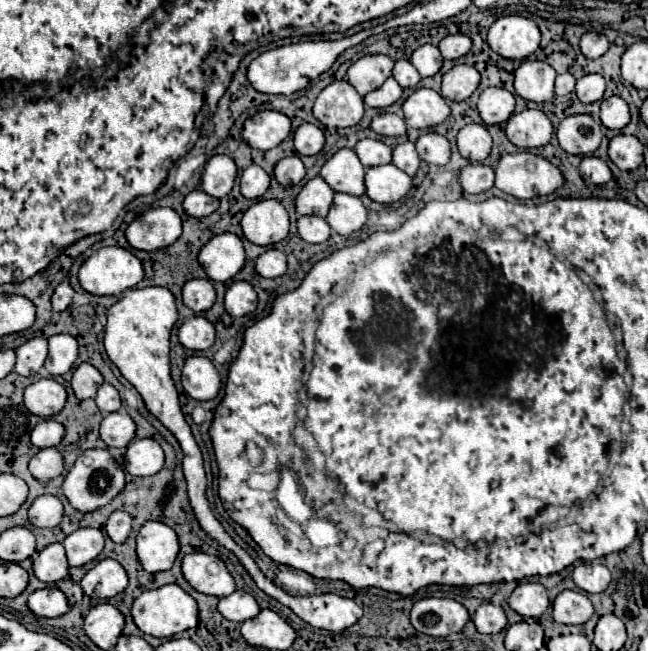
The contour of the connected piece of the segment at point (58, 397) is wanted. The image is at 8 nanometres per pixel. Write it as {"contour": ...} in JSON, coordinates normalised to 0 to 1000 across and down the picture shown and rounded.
{"contour":[[[80,581],[59,584],[59,587],[46,590],[37,599],[37,621],[40,621],[40,627],[49,636],[68,639],[68,642],[86,639],[99,627],[102,611],[105,611],[102,596],[93,587],[80,584]]]}

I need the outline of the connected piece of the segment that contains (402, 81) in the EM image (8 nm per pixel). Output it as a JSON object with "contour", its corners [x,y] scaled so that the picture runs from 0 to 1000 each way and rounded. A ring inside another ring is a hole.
{"contour":[[[614,92],[605,111],[608,123],[620,132],[620,135],[642,135],[648,126],[648,114],[645,108],[630,95],[630,92]]]}

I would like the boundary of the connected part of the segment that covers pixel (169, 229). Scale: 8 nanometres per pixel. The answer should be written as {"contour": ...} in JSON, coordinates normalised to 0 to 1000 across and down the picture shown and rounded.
{"contour":[[[235,320],[194,350],[194,366],[210,384],[247,384],[281,363],[281,338],[265,320]]]}

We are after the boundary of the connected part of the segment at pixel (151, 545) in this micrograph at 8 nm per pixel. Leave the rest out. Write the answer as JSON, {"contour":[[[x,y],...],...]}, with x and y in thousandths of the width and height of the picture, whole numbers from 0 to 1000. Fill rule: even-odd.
{"contour":[[[225,802],[210,823],[210,836],[213,860],[228,879],[262,876],[278,848],[272,817],[250,802]]]}

